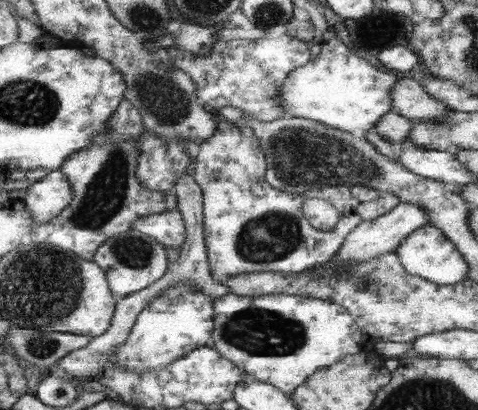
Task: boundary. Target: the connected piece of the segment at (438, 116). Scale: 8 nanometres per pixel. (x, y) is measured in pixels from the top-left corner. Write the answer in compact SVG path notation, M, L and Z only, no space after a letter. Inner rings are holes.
M406 75L395 86L392 93L393 111L414 123L421 120L445 120L449 112L454 112L447 104L433 99L424 88L423 82Z

